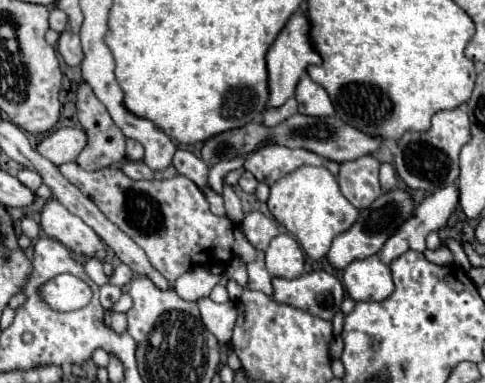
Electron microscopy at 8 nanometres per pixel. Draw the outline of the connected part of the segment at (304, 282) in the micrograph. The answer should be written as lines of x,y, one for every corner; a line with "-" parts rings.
310,271
296,279
272,279
272,299
330,321
344,301
344,285
326,271

